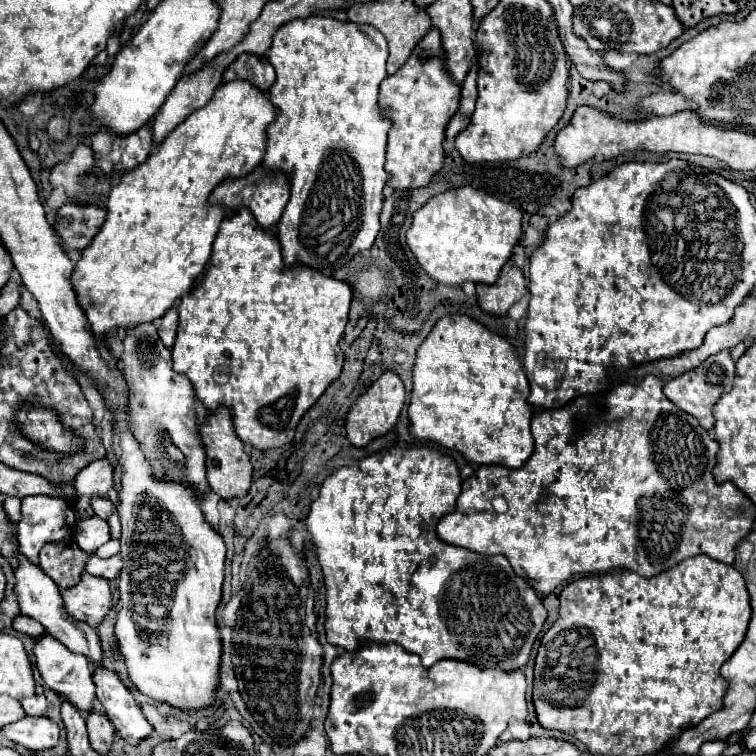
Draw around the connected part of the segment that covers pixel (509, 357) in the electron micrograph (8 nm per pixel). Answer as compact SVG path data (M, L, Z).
M444 316L418 348L412 378L414 388L408 406L408 418L410 434L414 438L430 440L448 450L456 450L468 462L478 466L494 464L504 468L520 468L534 452L534 438L530 432L532 406L526 402L530 386L526 372L506 338L490 332L468 316Z

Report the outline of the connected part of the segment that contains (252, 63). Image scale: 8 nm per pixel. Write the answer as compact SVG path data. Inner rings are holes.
M242 54L224 72L222 82L230 82L230 80L246 80L252 86L260 88L262 92L268 92L276 80L276 76L274 76L274 68L266 56Z

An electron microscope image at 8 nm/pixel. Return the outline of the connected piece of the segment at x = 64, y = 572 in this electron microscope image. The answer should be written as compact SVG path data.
M72 540L48 542L40 550L40 568L60 588L70 588L72 584L78 584L88 558L90 558L90 554L82 552L78 548L78 544L74 544Z

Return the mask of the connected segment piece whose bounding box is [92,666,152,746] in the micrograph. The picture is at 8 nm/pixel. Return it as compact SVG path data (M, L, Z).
M104 666L96 668L92 678L96 684L96 696L104 706L108 720L116 728L116 734L132 746L150 738L152 726L148 724L140 706L134 702L130 690L120 682L120 678Z

